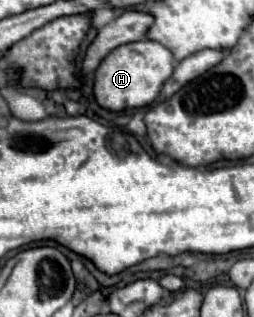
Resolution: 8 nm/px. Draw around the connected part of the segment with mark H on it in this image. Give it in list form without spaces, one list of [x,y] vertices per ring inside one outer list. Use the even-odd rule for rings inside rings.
[[[142,39],[136,43],[126,43],[116,47],[96,69],[94,97],[98,105],[108,111],[146,107],[158,97],[162,83],[172,75],[172,71],[174,71],[174,57],[158,41]]]

